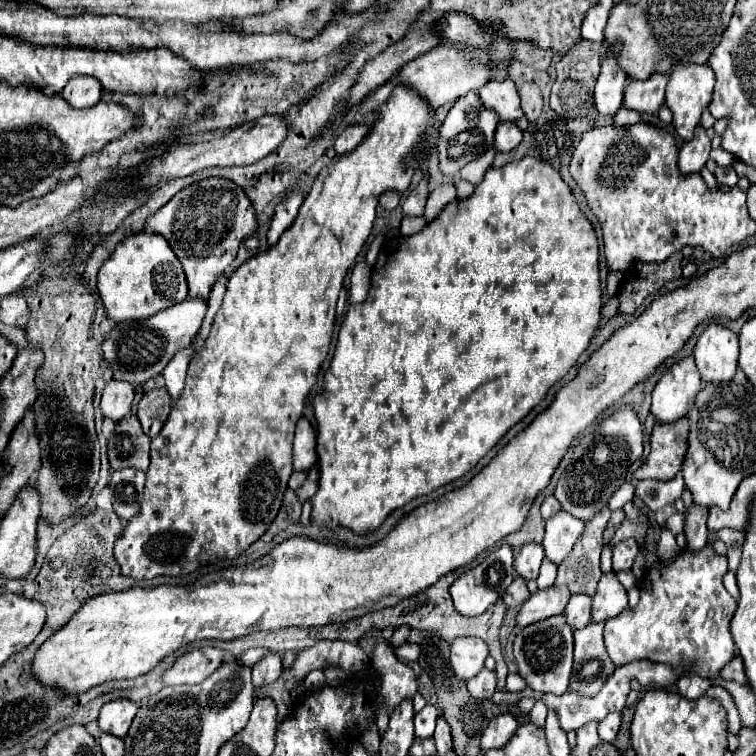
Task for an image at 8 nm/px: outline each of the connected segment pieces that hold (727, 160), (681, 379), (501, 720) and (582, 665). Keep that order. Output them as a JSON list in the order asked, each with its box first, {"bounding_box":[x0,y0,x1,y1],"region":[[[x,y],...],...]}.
[{"bounding_box":[710,148,734,166],"region":[[[718,148],[718,150],[712,150],[710,152],[710,158],[718,164],[718,166],[730,166],[734,162],[734,156],[730,152],[726,152],[724,148]]]},{"bounding_box":[650,358,702,424],"region":[[[684,358],[674,364],[656,384],[652,392],[650,414],[656,424],[670,424],[680,420],[692,408],[696,394],[702,390],[700,374],[696,372],[694,358]]]},{"bounding_box":[480,712,520,750],"region":[[[510,712],[498,714],[496,718],[490,720],[488,728],[482,734],[482,740],[480,740],[482,750],[504,748],[510,742],[512,734],[518,730],[518,726],[520,726],[520,722],[518,722],[518,718],[514,714],[510,714]]]},{"bounding_box":[570,622,614,698],"region":[[[590,622],[588,626],[574,630],[574,670],[570,678],[570,690],[592,698],[600,692],[604,682],[612,676],[614,662],[608,658],[604,646],[604,624]]]}]

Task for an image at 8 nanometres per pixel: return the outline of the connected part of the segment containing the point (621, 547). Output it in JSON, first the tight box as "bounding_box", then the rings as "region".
{"bounding_box":[612,538,640,572],"region":[[[628,538],[628,540],[622,540],[620,544],[616,544],[612,548],[612,562],[614,562],[614,572],[622,572],[622,570],[630,570],[630,566],[634,564],[636,556],[638,556],[640,548],[636,544],[634,538]]]}

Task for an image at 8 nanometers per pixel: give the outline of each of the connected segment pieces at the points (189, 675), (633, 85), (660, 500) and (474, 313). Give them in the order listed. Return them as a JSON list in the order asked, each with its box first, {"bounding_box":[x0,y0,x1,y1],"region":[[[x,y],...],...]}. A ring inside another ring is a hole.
[{"bounding_box":[162,648,224,686],"region":[[[200,648],[186,652],[180,656],[164,674],[162,684],[174,686],[174,684],[200,684],[220,662],[224,660],[224,652],[216,648]]]},{"bounding_box":[624,74,668,116],"region":[[[652,74],[648,80],[638,82],[632,80],[624,90],[624,106],[628,110],[636,110],[642,116],[652,116],[664,104],[664,90],[666,90],[668,76]]]},{"bounding_box":[636,474,686,510],"region":[[[676,474],[676,478],[672,478],[668,482],[640,480],[638,486],[636,486],[636,496],[644,498],[644,502],[650,510],[660,510],[660,508],[680,500],[684,488],[686,486],[684,486],[682,474]]]},{"bounding_box":[312,156,602,534],"region":[[[532,156],[510,162],[502,168],[488,168],[484,180],[476,186],[468,200],[450,202],[438,218],[428,222],[422,232],[388,240],[374,264],[368,298],[362,304],[348,308],[342,322],[332,364],[324,378],[324,394],[320,404],[314,404],[318,420],[318,464],[320,484],[312,502],[312,520],[320,526],[346,526],[358,534],[376,530],[382,520],[396,508],[412,502],[418,496],[430,494],[436,488],[458,480],[470,472],[496,442],[518,424],[540,400],[550,386],[564,378],[576,364],[578,356],[588,348],[600,324],[602,288],[598,270],[598,238],[592,222],[584,216],[572,188],[562,180],[560,172]]]}]

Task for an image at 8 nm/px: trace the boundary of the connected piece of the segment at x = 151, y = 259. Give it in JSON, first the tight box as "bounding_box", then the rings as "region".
{"bounding_box":[98,232,188,322],"region":[[[140,232],[128,236],[116,246],[98,274],[98,294],[104,302],[106,316],[114,322],[146,320],[164,308],[180,304],[188,298],[186,274],[170,244],[160,234]]]}

